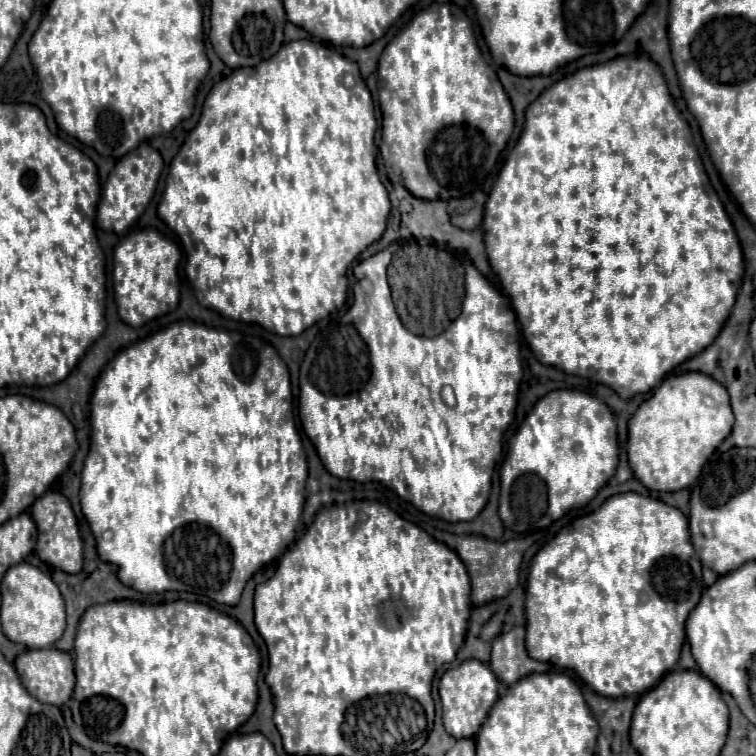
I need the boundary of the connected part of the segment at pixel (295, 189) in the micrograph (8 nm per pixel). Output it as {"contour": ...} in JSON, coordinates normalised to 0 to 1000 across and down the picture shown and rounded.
{"contour":[[[417,53],[380,56],[361,77],[332,90],[313,90],[303,101],[290,106],[271,130],[261,167],[253,172],[245,190],[226,214],[226,225],[218,241],[218,254],[208,272],[210,288],[216,294],[224,294],[224,299],[229,299],[229,251],[239,251],[239,262],[245,262],[245,272],[239,272],[239,294],[245,294],[245,304],[250,304],[250,320],[245,320],[245,331],[242,331],[250,349],[245,352],[245,360],[258,381],[258,392],[263,402],[287,410],[290,415],[308,423],[345,429],[348,434],[369,444],[393,444],[414,426],[435,418],[443,407],[448,407],[459,394],[456,362],[462,349],[488,323],[504,315],[517,275],[512,262],[512,249],[504,243],[496,222],[496,169],[499,169],[499,159],[496,159],[493,132],[475,98],[472,85],[466,83],[443,63]]]}

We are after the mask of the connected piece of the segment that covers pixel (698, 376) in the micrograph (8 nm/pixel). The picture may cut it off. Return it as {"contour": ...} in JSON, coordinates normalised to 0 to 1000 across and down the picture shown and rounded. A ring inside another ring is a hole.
{"contour":[[[906,492],[896,497],[882,497],[866,521],[853,529],[832,556],[832,582],[829,606],[837,619],[840,632],[845,632],[853,646],[869,651],[893,651],[914,643],[927,624],[927,616],[943,601],[943,595],[964,577],[970,566],[970,545],[964,537],[962,516],[943,500],[927,492]]]}

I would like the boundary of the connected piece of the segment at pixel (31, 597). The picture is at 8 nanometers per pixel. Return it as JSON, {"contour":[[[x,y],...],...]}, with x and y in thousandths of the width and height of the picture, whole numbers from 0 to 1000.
{"contour":[[[28,743],[9,754],[1,772],[1,828],[4,839],[38,857],[65,857],[86,833],[86,799],[75,772],[49,749]]]}

